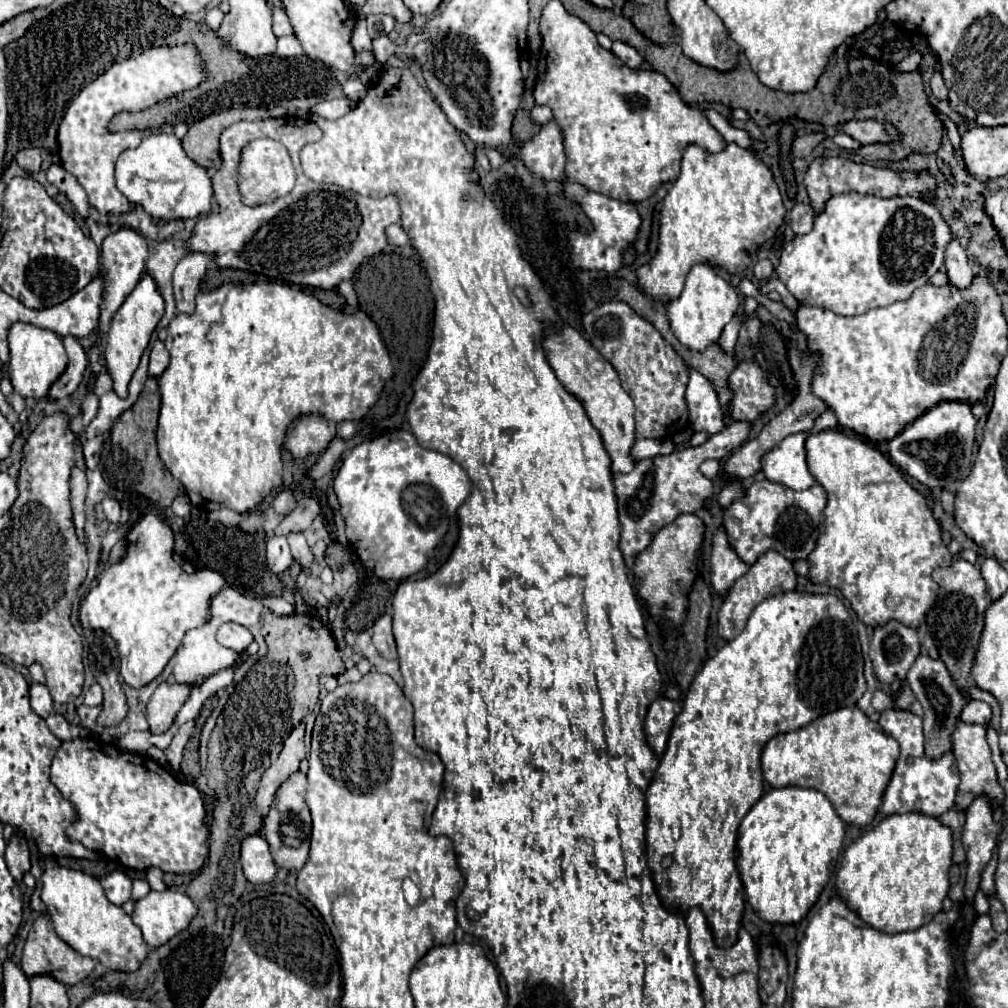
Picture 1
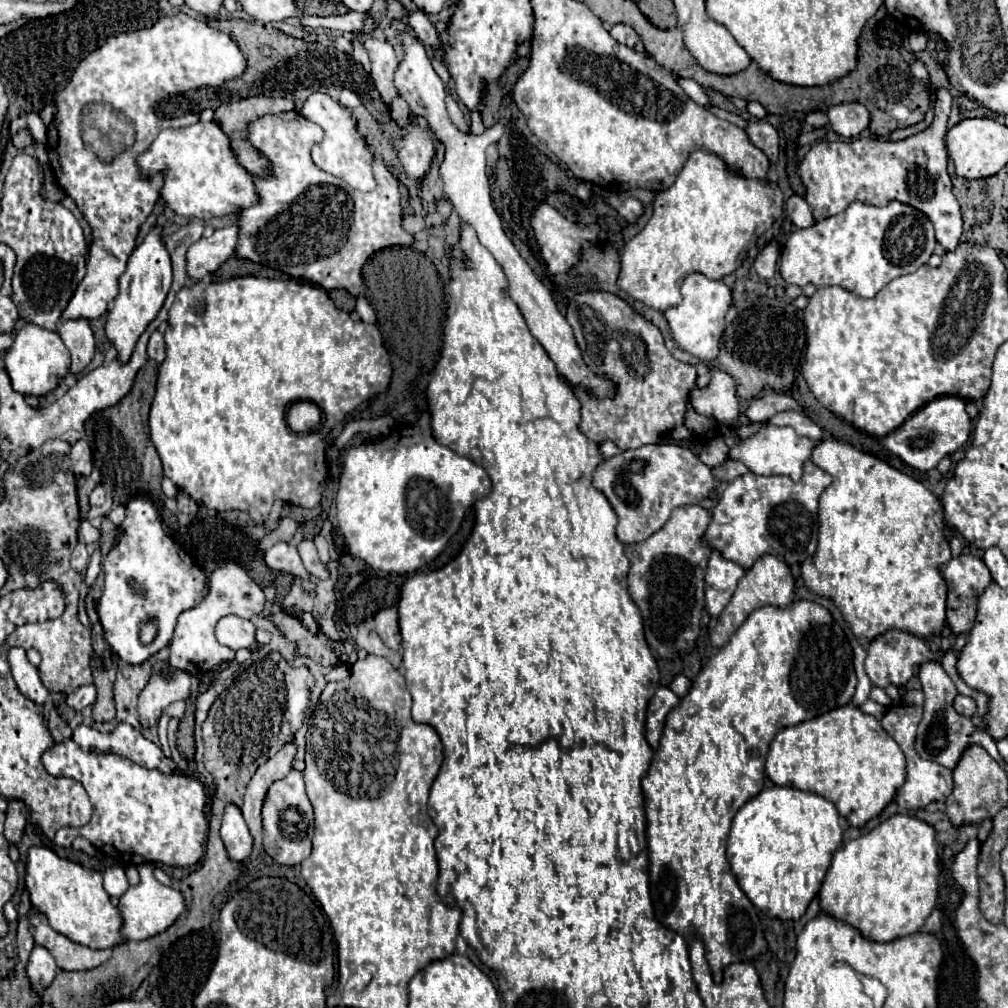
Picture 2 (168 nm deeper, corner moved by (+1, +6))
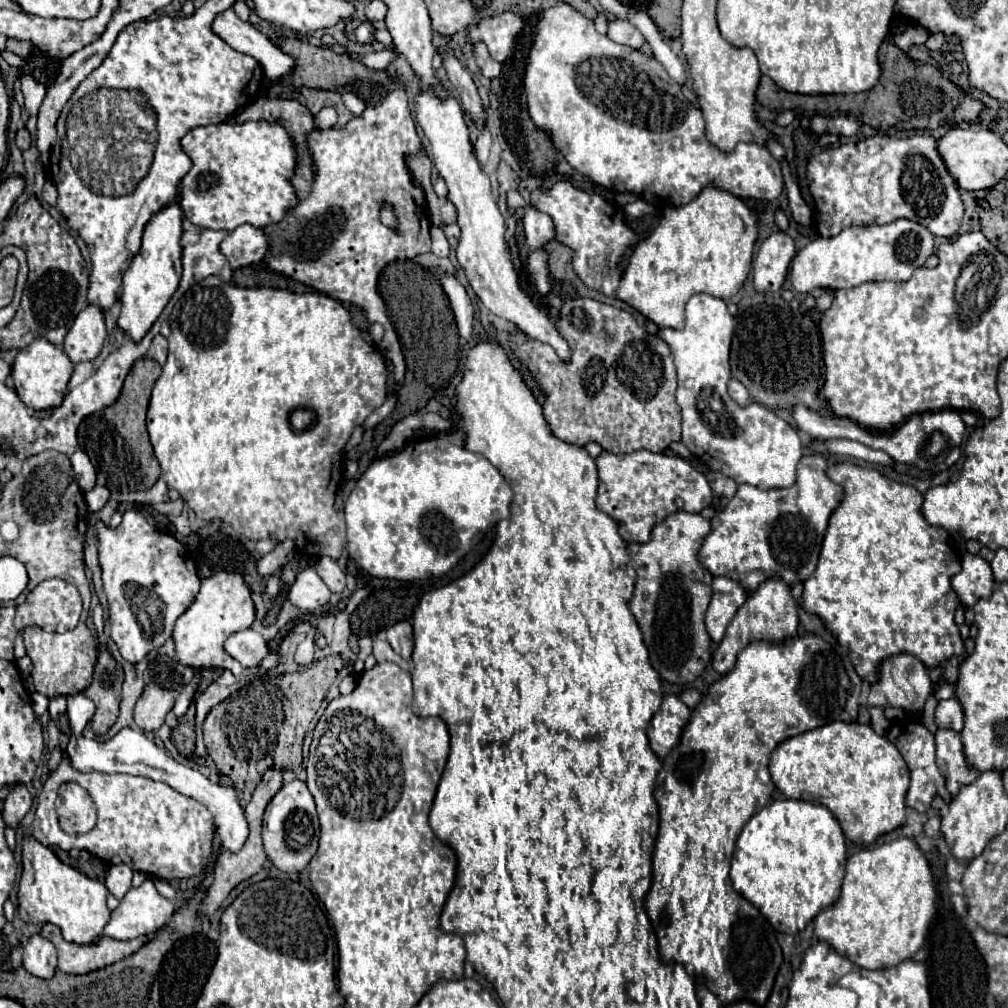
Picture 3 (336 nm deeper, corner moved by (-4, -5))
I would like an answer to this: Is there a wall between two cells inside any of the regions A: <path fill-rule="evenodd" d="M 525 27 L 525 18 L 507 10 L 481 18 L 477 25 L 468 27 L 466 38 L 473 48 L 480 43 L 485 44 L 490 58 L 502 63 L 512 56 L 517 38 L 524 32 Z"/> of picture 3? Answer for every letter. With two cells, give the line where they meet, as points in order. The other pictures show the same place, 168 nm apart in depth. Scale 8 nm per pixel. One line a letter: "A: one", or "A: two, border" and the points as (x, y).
A: one

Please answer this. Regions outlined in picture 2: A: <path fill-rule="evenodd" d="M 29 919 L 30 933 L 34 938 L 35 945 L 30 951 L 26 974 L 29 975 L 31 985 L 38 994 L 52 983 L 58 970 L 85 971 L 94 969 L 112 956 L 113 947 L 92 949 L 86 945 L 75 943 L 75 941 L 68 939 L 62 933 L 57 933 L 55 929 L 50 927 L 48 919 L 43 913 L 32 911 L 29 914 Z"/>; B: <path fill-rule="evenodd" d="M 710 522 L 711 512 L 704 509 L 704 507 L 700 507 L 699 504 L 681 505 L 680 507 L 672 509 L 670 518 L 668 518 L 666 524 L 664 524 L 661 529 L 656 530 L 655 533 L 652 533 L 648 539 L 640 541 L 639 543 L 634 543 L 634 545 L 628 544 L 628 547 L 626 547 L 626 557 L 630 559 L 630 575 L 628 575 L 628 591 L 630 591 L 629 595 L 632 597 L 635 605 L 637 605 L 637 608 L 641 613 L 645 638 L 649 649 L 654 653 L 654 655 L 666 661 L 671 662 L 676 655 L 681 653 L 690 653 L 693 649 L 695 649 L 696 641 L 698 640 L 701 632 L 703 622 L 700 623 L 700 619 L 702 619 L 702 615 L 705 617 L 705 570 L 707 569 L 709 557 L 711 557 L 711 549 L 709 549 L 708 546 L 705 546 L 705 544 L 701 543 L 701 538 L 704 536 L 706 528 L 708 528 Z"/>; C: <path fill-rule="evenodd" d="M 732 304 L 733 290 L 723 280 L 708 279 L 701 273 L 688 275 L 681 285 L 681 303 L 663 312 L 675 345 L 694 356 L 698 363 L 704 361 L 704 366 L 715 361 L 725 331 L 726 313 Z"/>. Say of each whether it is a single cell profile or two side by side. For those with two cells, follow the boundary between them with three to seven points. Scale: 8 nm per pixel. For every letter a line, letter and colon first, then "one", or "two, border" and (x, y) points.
A: two, border (35, 945), (42, 945), (49, 952), (59, 969)
B: one
C: one

